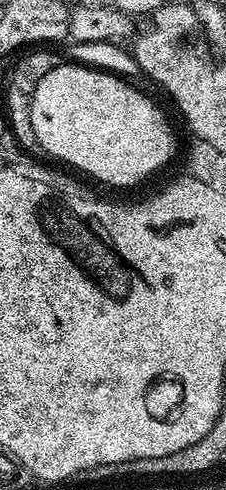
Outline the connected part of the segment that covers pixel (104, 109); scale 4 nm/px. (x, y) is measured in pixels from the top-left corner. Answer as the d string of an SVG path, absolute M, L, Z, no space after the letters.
M60 63L36 83L36 95L32 95L32 131L36 131L41 152L51 153L56 160L118 189L140 184L145 177L164 168L174 153L174 133L165 115L138 87L112 73L77 63Z

